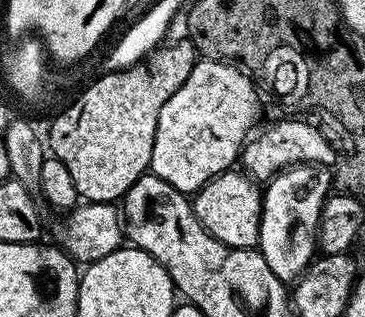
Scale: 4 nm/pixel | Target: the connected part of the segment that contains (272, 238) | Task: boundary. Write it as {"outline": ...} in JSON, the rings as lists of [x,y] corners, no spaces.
{"outline":[[[317,164],[293,165],[282,172],[277,172],[266,182],[263,194],[263,210],[259,224],[258,250],[262,253],[265,263],[269,263],[269,271],[277,275],[285,283],[294,282],[302,277],[308,265],[317,256],[319,239],[319,217],[323,213],[323,205],[333,193],[333,173],[328,166]]]}

